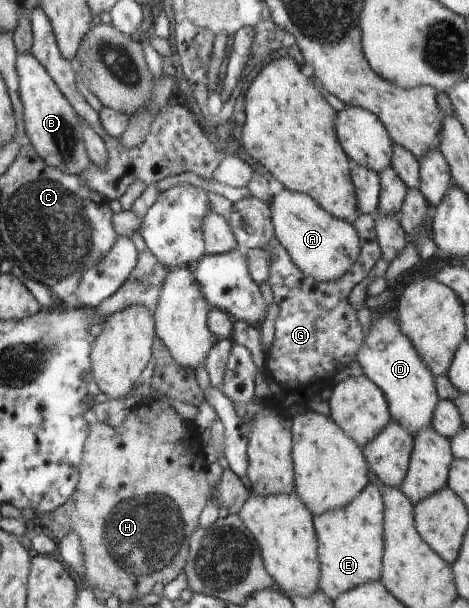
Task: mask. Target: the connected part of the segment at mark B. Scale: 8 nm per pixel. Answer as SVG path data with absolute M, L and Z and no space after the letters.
M31 53L17 54L16 73L18 73L19 94L23 107L24 133L30 139L34 151L38 153L38 157L42 157L46 161L46 165L59 169L68 175L81 176L90 167L91 161L88 157L84 139L82 139L82 129L80 129L78 114L64 95L60 93L46 69L34 59Z

